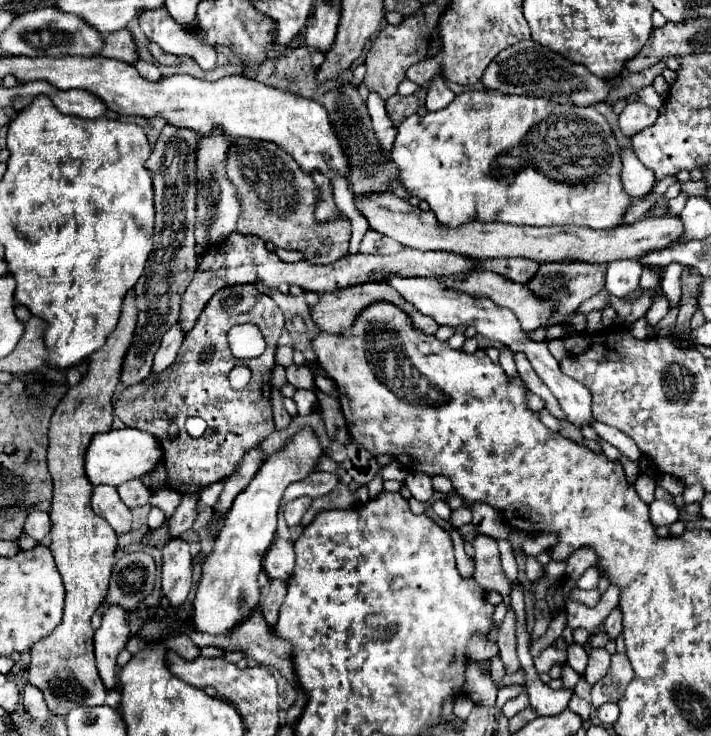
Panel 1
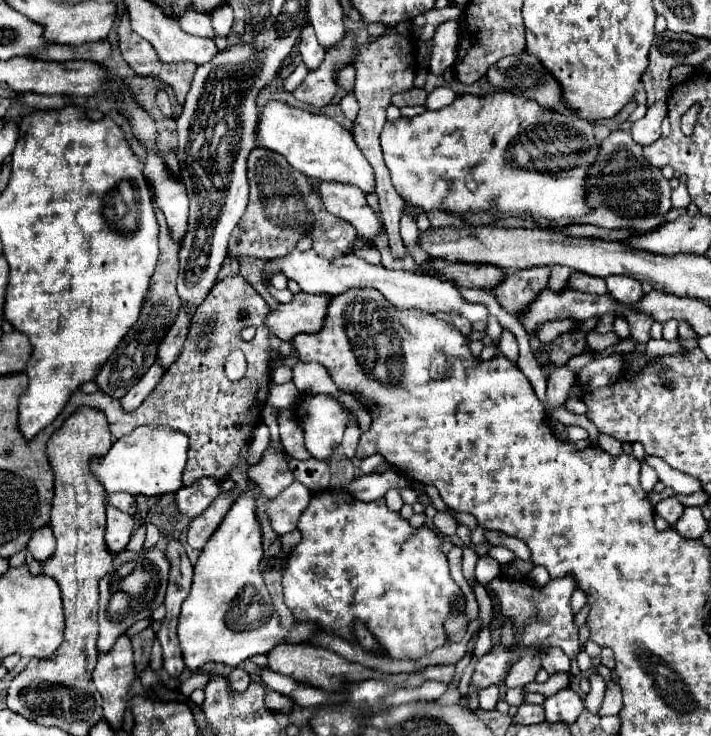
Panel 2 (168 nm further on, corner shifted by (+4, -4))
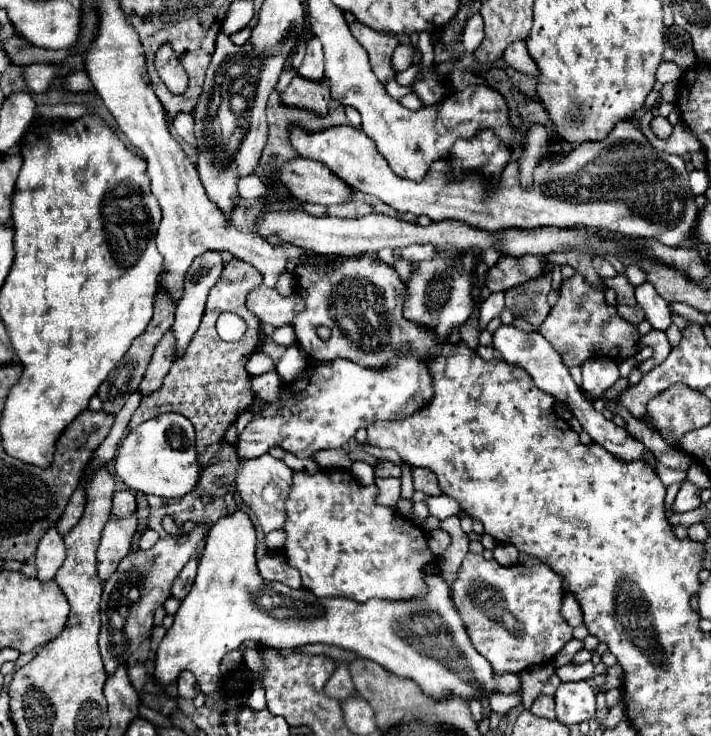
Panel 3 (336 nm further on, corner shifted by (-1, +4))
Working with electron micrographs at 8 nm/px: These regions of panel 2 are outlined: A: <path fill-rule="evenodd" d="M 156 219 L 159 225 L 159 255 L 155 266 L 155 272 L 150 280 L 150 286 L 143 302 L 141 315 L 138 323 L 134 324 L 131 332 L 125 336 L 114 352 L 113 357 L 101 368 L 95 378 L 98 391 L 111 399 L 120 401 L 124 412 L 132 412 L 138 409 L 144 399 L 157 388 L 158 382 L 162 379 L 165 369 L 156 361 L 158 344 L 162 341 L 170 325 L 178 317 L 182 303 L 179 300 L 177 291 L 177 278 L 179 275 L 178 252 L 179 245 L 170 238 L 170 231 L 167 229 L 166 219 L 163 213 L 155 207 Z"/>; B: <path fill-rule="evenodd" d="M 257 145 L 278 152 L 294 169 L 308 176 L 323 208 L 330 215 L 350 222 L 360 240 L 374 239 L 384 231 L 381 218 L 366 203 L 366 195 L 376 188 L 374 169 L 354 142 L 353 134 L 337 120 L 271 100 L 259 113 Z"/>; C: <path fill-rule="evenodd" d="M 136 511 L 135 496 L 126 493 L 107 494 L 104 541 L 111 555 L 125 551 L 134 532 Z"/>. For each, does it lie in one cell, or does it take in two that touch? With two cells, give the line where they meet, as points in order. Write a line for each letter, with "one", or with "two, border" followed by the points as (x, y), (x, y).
A: two, border (155, 360), (136, 381), (118, 400)
B: two, border (312, 182), (315, 180), (337, 180), (357, 185), (366, 194)
C: two, border (107, 503), (120, 510), (133, 516)

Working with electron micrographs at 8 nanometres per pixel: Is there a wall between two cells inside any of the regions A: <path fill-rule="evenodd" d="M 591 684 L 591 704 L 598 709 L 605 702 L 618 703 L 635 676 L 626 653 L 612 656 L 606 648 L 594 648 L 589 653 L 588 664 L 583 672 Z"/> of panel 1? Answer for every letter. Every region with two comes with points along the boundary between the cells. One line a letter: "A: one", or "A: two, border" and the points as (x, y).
A: two, border (611, 656), (607, 670), (592, 687)

